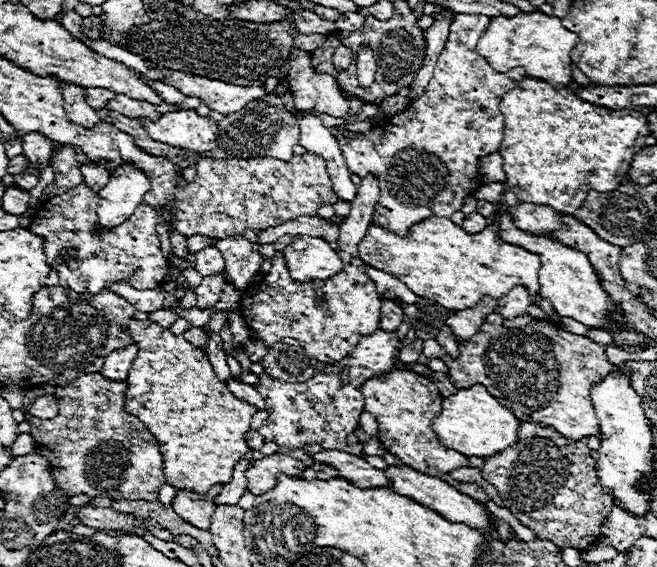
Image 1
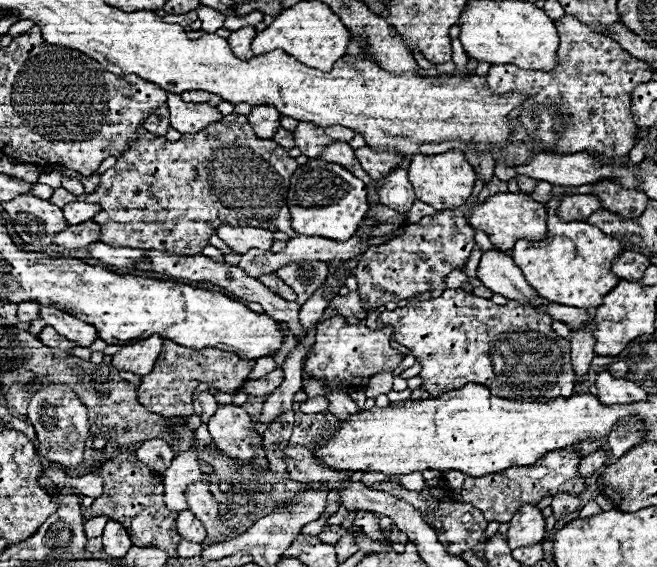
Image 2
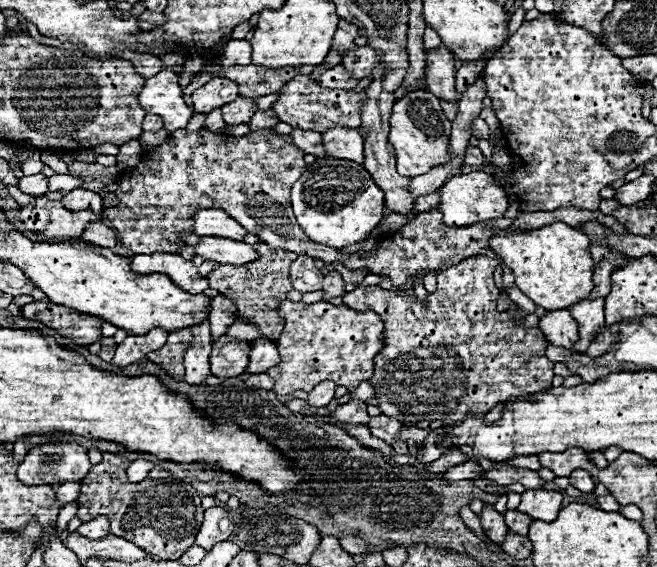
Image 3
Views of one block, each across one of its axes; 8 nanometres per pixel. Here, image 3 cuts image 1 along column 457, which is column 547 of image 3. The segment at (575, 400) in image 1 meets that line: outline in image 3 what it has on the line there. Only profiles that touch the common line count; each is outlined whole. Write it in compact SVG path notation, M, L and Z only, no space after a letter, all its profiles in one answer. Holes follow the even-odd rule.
M488 250L486 254L478 254L478 256L472 256L472 258L466 258L466 260L460 260L460 262L454 262L454 264L448 264L444 266L440 272L438 272L438 290L428 294L422 300L416 300L414 294L406 296L406 294L396 294L392 290L384 290L380 288L378 284L376 286L362 286L358 284L356 290L352 292L346 292L342 296L344 304L352 310L360 310L360 312L366 312L366 310L372 310L376 312L382 320L384 320L384 348L380 350L380 354L376 354L374 358L374 376L368 380L374 388L374 394L376 394L376 400L378 400L378 408L382 410L382 414L388 414L390 418L400 418L400 422L404 422L406 426L414 426L414 428L424 428L428 432L436 430L436 428L446 428L450 424L460 424L464 422L466 414L486 414L490 408L494 408L498 402L506 402L508 396L522 396L522 394L532 394L532 392L540 392L544 388L548 388L552 384L552 368L554 368L554 362L550 362L544 352L546 352L546 338L544 334L538 332L538 328L522 328L522 326L516 326L514 318L510 312L498 312L496 310L496 300L498 300L498 294L500 294L500 288L494 286L494 268L500 264L500 260L496 258L496 254L492 254L492 250Z

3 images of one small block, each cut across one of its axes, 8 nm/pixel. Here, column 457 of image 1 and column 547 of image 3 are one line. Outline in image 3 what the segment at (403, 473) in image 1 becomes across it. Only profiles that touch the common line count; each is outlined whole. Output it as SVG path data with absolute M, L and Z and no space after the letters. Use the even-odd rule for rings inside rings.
M544 488L526 490L518 506L520 512L542 522L552 522L558 516L560 508L562 508L562 494L554 490L544 490Z

